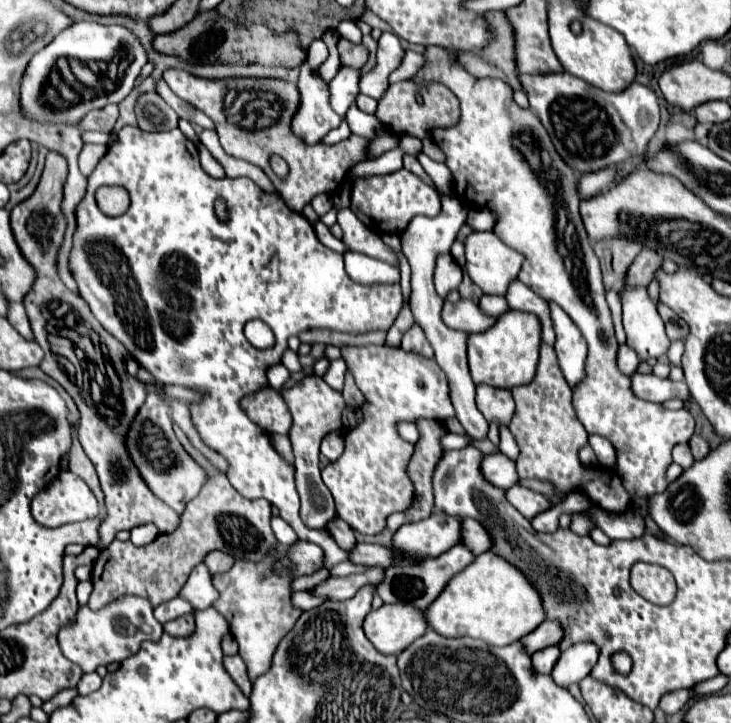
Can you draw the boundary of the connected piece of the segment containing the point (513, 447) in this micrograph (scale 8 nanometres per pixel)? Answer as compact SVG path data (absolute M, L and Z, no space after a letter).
M505 425L505 427L499 427L501 431L499 431L499 435L501 435L501 441L499 441L499 449L509 457L509 459L517 459L519 457L519 445L517 445L517 441L515 441L515 437L513 437L513 433L509 433L509 427Z

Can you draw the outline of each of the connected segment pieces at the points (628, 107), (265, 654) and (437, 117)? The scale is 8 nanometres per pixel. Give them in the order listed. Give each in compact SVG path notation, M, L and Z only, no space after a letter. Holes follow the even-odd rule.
M517 73L517 79L521 81L521 85L529 97L531 109L537 113L543 127L549 131L555 149L579 173L603 169L603 165L615 165L615 163L629 161L631 157L643 155L651 137L655 135L655 131L659 127L657 95L651 87L641 85L637 81L631 83L629 89L625 89L623 93L605 93L597 87L591 87L589 83L585 83L583 79L579 79L571 73L545 73L545 75Z
M279 547L271 551L263 561L235 561L233 569L227 573L221 573L219 577L213 577L213 585L221 593L219 601L213 605L231 621L231 633L239 643L239 655L247 665L247 675L251 681L255 681L259 675L267 673L271 667L271 657L275 653L275 645L283 639L287 631L295 625L299 619L301 609L293 607L291 603L291 577L273 573L273 563L281 561L287 565L285 549Z
M401 81L395 85L389 85L385 95L379 99L379 109L375 113L379 121L393 131L395 135L413 135L419 139L425 139L431 127L443 127L443 125L453 125L459 119L459 99L443 85L431 83L423 89L415 87L413 81ZM415 93L421 93L425 97L425 103L419 105L415 101Z

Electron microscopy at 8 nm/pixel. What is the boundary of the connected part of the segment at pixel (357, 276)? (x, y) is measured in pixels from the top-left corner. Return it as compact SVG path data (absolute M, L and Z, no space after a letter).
M345 251L343 259L345 259L345 271L355 283L361 283L361 285L399 283L397 267L393 267L385 261L373 259L373 257L363 255L363 253L351 253L351 251Z

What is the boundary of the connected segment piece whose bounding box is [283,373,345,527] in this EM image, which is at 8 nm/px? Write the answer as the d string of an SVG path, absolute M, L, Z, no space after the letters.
M313 373L305 375L303 381L299 381L295 387L283 389L283 397L293 415L293 427L289 431L289 439L293 443L293 453L295 453L295 483L301 497L301 519L307 527L311 525L325 527L325 523L331 517L335 517L337 511L335 511L335 501L331 497L331 491L327 489L327 485L321 478L319 445L327 433L341 429L341 413L345 409L345 401L339 391L331 389L321 377Z

